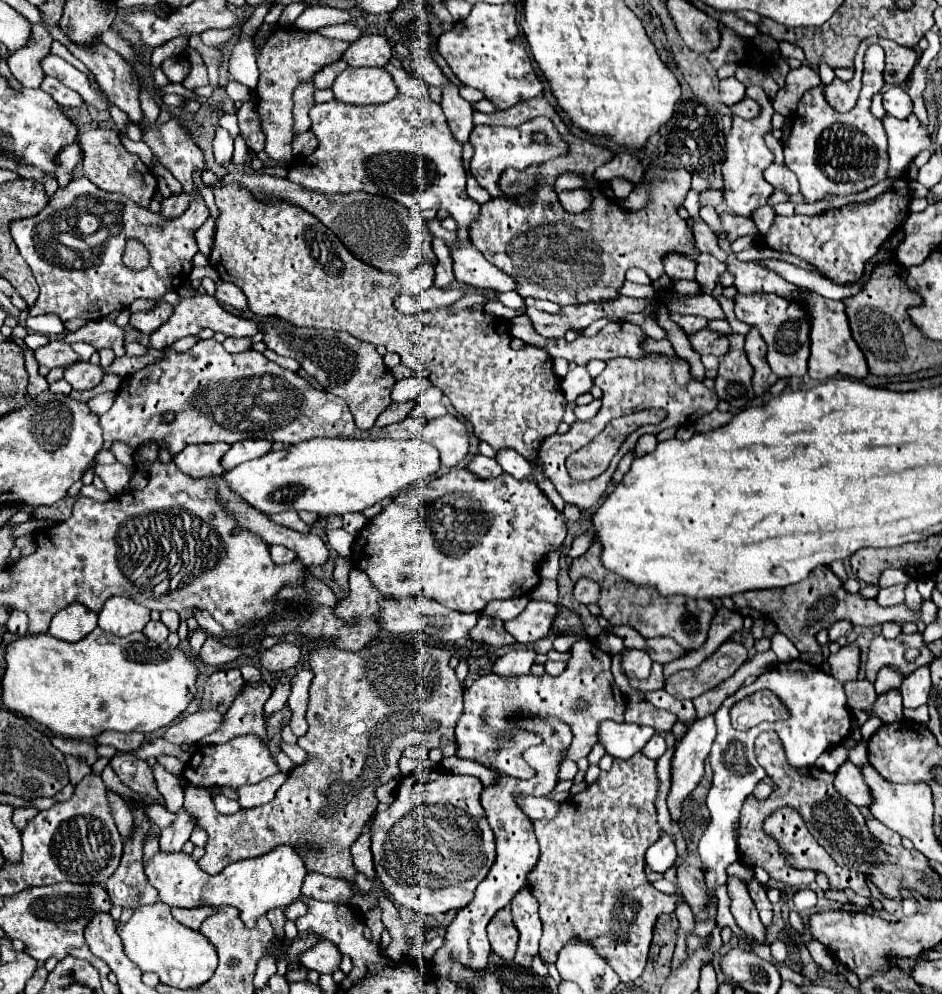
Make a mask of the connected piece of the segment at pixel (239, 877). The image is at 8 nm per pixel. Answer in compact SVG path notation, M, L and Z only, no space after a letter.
M279 845L267 855L237 861L227 865L219 875L209 875L199 869L199 865L191 859L191 855L179 853L157 853L149 865L145 867L145 875L149 883L159 891L159 901L169 907L193 909L193 907L221 907L231 905L237 907L241 921L245 927L253 927L257 917L269 913L271 909L285 909L293 901L301 897L301 885L307 875L305 863L299 853L289 845Z

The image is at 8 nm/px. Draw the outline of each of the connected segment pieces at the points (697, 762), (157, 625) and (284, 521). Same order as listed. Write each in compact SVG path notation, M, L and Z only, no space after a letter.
M707 715L703 719L697 719L683 741L677 743L675 755L673 755L673 783L667 797L667 805L671 811L671 817L679 821L681 811L679 803L683 797L687 797L701 781L705 759L711 751L713 739L717 737L717 727L713 715Z
M149 621L147 625L145 625L145 629L143 629L143 633L149 637L149 639L153 639L155 643L165 643L167 641L167 635L169 635L169 629L161 623L161 621Z
M289 511L289 513L277 513L271 515L271 519L273 519L275 523L281 523L281 525L285 525L285 527L295 531L300 531L301 533L309 532L309 527L299 519L299 515L297 515L295 511Z

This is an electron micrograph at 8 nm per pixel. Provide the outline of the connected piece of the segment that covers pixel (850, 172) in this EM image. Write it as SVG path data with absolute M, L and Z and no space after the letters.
M871 45L865 59L859 101L847 113L839 113L829 105L825 99L825 85L817 85L801 97L793 119L793 131L785 147L785 165L797 175L805 203L817 203L825 195L861 193L885 179L889 171L885 129L881 119L871 113L871 97L885 85L883 69L883 49Z

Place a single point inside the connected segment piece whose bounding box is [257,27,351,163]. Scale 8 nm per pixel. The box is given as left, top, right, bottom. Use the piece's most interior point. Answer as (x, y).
(289, 58)

